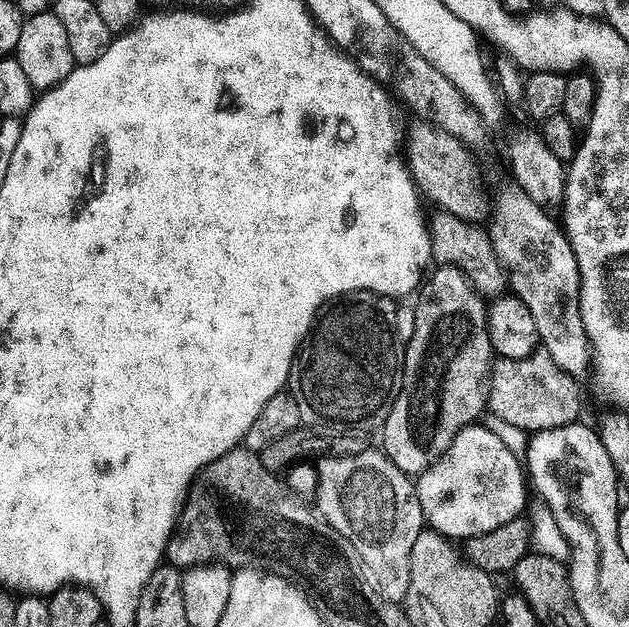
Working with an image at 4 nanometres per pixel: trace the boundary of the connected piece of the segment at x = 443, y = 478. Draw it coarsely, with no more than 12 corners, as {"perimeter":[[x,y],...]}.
{"perimeter":[[465,426],[416,478],[425,525],[451,540],[519,517],[519,455]]}

